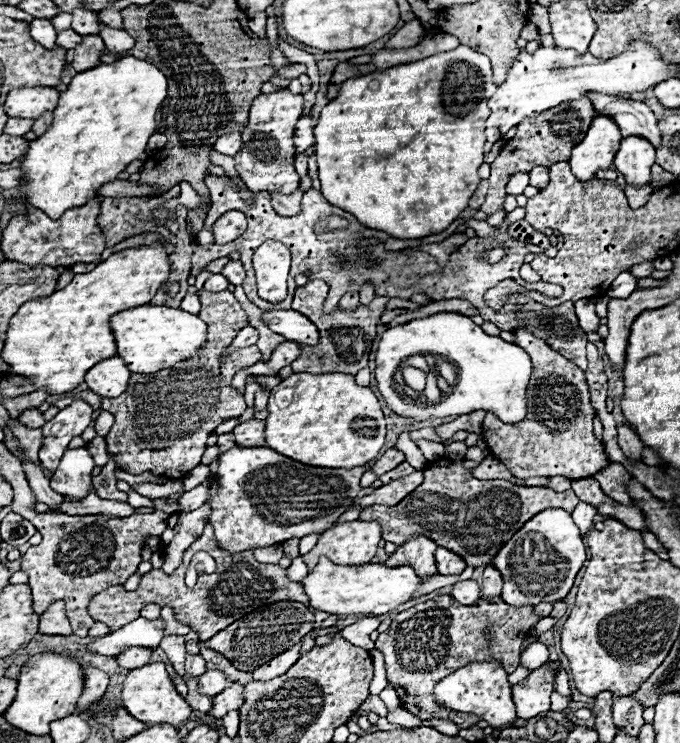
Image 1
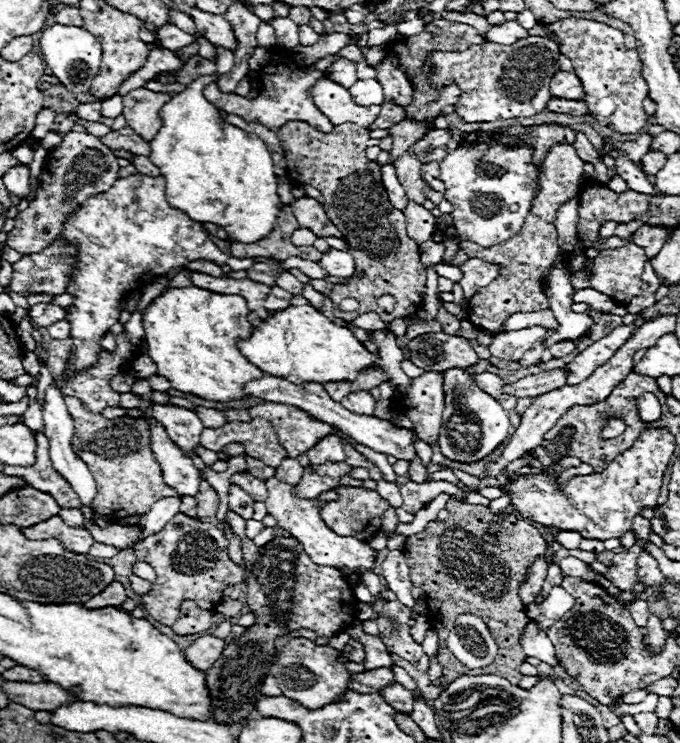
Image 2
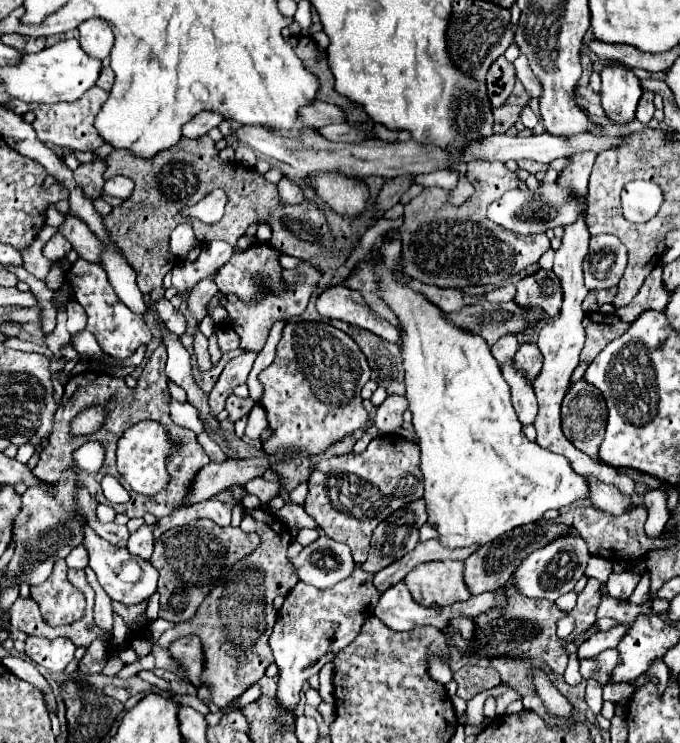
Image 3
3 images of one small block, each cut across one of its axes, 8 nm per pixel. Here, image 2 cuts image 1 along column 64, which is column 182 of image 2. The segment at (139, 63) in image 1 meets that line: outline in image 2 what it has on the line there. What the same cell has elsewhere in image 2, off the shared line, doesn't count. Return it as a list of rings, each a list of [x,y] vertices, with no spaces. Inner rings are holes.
[[[200,76],[192,80],[190,84],[186,84],[186,90],[176,92],[172,100],[162,106],[162,110],[158,112],[158,116],[162,118],[162,128],[150,142],[150,160],[160,168],[160,174],[166,180],[166,198],[174,208],[186,212],[192,220],[222,226],[228,232],[230,240],[262,240],[274,228],[274,222],[282,208],[276,194],[276,174],[272,172],[274,160],[264,140],[260,140],[256,134],[248,134],[236,128],[234,124],[228,124],[224,118],[220,118],[220,110],[204,98],[202,90],[212,80],[212,76]]]

